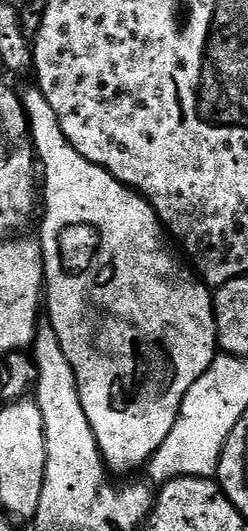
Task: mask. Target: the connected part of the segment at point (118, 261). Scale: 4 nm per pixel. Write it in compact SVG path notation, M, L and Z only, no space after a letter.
M29 84L25 90L19 91L20 103L28 117L30 145L38 159L42 171L42 210L44 219L40 222L38 241L44 253L44 285L46 287L46 318L51 322L54 332L58 332L58 340L62 344L62 352L66 352L66 360L70 360L70 368L74 368L74 376L78 384L78 396L82 400L82 408L86 412L86 420L90 420L90 428L96 437L100 454L104 457L104 465L109 471L136 470L147 467L148 461L162 448L166 436L170 436L170 428L174 428L174 420L180 411L186 392L190 392L190 384L210 368L215 360L218 347L216 344L216 321L212 307L213 291L200 281L199 277L181 259L170 241L160 218L154 208L142 195L137 194L128 186L122 185L106 168L86 160L66 140L66 132L62 132L62 124L58 124L58 115L50 108L50 100L42 96L39 86Z

